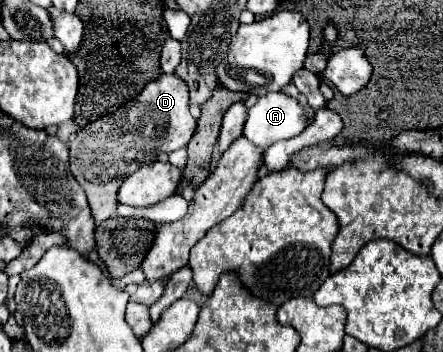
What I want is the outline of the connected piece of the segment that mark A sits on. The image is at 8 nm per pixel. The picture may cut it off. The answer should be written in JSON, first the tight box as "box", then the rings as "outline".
{"box":[245,90,305,148],"outline":[[[281,90],[267,92],[247,110],[245,136],[261,148],[269,148],[277,140],[293,138],[305,128],[305,108],[293,96]]]}

